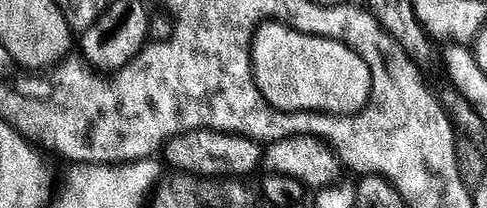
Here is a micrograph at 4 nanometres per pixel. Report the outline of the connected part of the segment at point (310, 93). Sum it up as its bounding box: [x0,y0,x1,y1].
[251,21,371,116]

